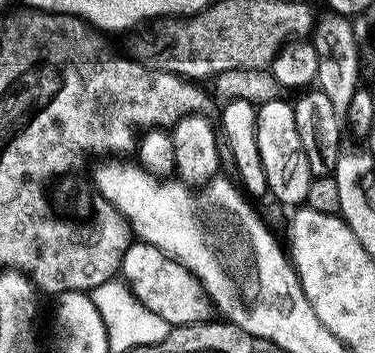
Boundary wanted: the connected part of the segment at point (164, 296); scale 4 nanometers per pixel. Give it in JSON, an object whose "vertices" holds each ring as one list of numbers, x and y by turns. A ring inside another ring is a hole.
{"vertices":[[140,240,134,241,133,245,129,247,125,258,121,262,119,274,127,283,129,289,132,290,133,295,140,302,144,302,147,308,151,308,151,312,163,316,163,320,167,320,173,326,210,321,211,298,206,293,206,288,196,278,185,276,182,282,176,282,173,279,173,270,168,266,168,264,170,265,168,261,165,261,166,263,155,263,145,274,145,258,158,257,158,254,159,252,155,247]]}

